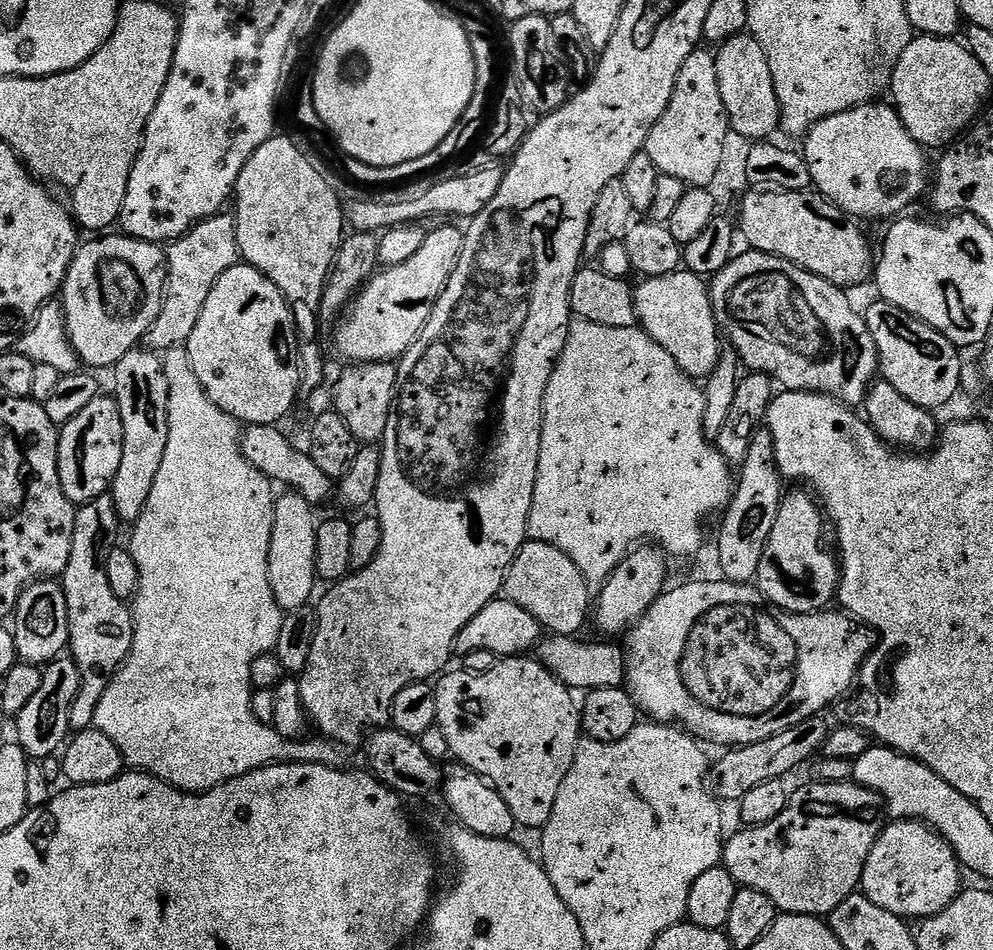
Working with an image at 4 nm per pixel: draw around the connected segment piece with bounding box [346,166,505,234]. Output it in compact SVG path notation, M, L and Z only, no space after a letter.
M477 167L474 174L452 174L447 178L437 179L429 183L421 196L413 200L396 200L393 204L379 204L376 200L360 200L357 204L347 205L346 224L352 232L383 233L389 228L399 228L401 224L420 222L427 215L446 214L451 218L465 216L471 218L487 206L490 198L498 194L498 186L502 186L505 169Z

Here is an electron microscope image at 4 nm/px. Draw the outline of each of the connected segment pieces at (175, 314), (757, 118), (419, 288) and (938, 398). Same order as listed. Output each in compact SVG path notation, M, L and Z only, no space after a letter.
M235 215L211 216L201 224L194 225L186 235L167 245L166 255L168 285L164 288L162 310L158 318L154 318L142 341L147 351L157 354L187 345L190 334L194 334L194 326L198 326L202 306L206 306L206 298L210 298L210 290L214 290L214 282L218 282L218 278L222 278L222 274L226 274L226 270L241 259Z
M743 32L728 39L715 53L718 66L718 86L726 106L731 131L749 141L758 142L769 136L780 123L780 103L778 102L773 75L770 73L768 55L749 33Z
M451 226L425 235L422 250L418 250L414 258L409 258L408 261L393 268L377 271L372 279L360 289L350 311L343 317L344 325L336 332L336 348L348 359L348 362L358 365L399 361L409 346L419 338L442 290L446 290L458 266L458 258L464 249L464 232L456 228L456 226Z
M879 298L873 300L863 317L880 355L879 375L890 382L902 398L910 398L914 406L937 410L950 403L956 392L961 391L960 379L965 365L965 361L960 360L961 349L906 310Z

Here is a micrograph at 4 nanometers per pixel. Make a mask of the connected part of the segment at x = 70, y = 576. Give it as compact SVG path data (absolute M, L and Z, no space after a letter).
M105 494L94 498L89 504L79 505L74 522L74 547L70 549L70 562L62 577L68 611L67 651L80 675L78 698L70 710L70 729L73 733L87 732L93 727L98 702L102 702L102 694L106 694L112 675L130 654L134 638L132 609L117 598L114 590L110 590L110 582L106 578L106 562L118 546L119 540L116 539L120 531L122 525L111 495Z

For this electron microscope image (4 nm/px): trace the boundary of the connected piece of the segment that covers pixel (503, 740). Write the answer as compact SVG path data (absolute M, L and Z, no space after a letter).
M524 654L497 659L494 670L486 670L485 672L457 670L457 672L451 672L441 675L435 685L436 701L438 702L436 722L442 730L442 734L446 734L446 742L450 742L451 755L456 756L455 759L464 767L474 770L483 780L487 780L492 787L498 790L498 794L502 794L502 798L506 798L506 806L510 806L510 814L514 814L516 823L521 829L543 829L544 823L550 818L550 810L554 810L554 798L558 798L558 786L562 786L562 782L566 782L566 774L570 774L570 766L574 766L574 754L582 739L581 709L578 707L578 700L572 697L575 696L573 689L567 688L562 681L554 678L554 674L550 674L550 670L546 670L539 659L529 658Z

